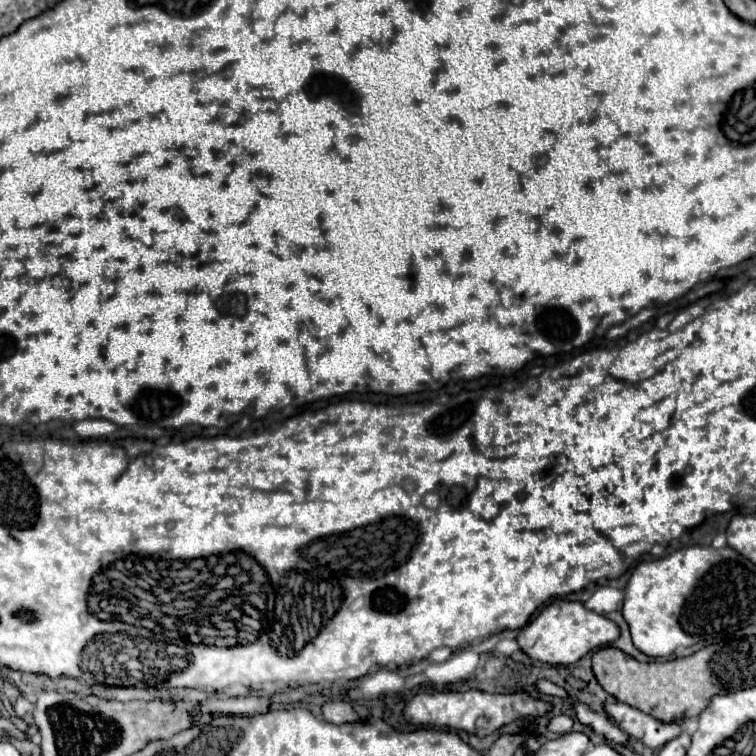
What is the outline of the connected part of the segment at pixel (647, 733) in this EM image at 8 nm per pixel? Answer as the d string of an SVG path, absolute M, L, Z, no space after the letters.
M610 703L606 705L606 713L618 723L622 731L626 731L630 737L642 741L646 747L660 749L670 739L678 737L684 731L684 723L680 721L660 721L654 719L648 713L642 713L636 707L630 707L626 703Z

